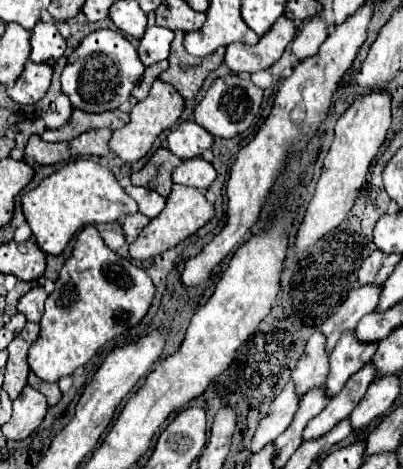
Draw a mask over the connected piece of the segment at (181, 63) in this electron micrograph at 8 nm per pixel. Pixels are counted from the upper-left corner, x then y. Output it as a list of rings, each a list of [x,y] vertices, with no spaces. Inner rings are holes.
[[[175,32],[175,40],[171,44],[169,54],[169,68],[159,76],[159,80],[177,88],[179,94],[185,96],[185,100],[193,100],[199,94],[209,72],[217,70],[223,64],[225,48],[219,48],[211,56],[197,58],[183,48],[183,36],[183,32]]]

